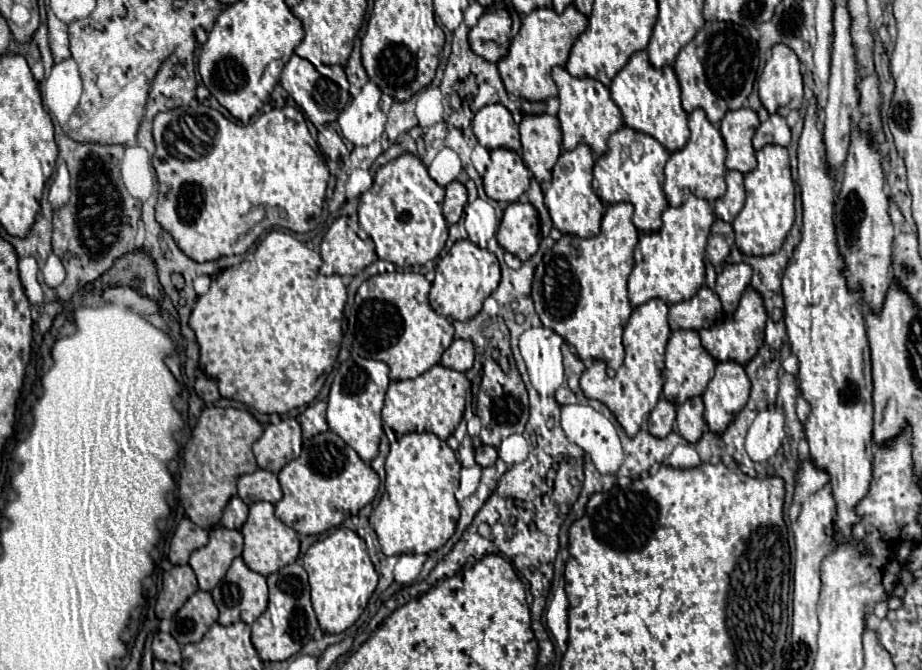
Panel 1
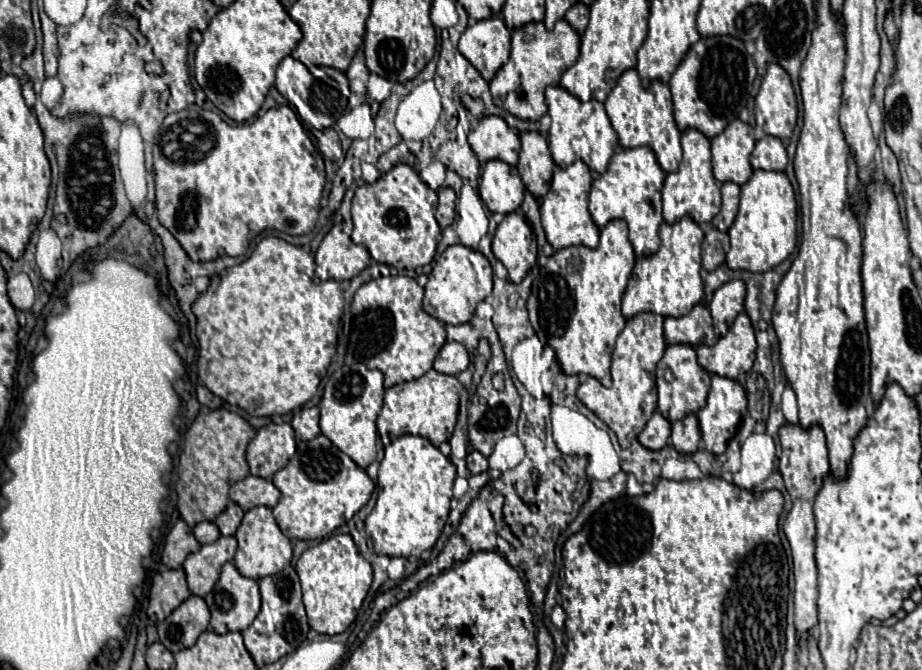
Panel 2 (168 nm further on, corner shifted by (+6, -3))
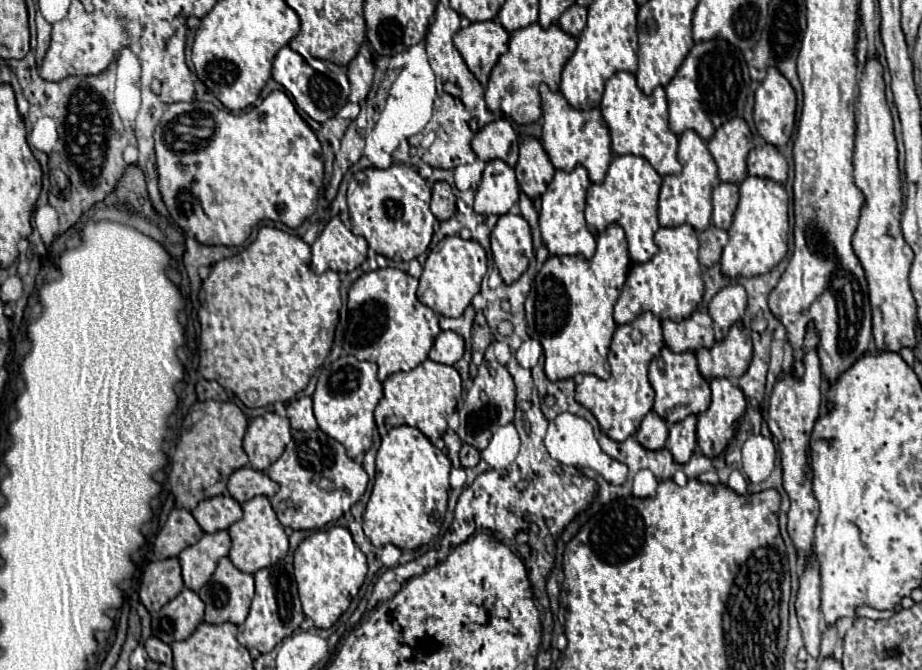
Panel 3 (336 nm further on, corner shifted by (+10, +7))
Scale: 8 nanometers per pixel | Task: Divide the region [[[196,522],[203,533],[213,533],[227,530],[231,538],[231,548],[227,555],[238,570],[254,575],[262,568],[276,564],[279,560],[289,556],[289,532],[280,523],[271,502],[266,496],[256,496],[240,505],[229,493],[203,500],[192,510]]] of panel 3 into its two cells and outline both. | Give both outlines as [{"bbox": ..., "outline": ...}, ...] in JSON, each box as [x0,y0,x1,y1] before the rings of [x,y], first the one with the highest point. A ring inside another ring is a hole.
[{"bbox":[192,493,243,533],"outline":[[[229,493],[203,500],[192,510],[196,522],[203,533],[227,530],[231,524],[243,516],[242,506]]]},{"bbox":[227,495,289,575],"outline":[[[259,495],[243,502],[241,506],[242,518],[227,529],[231,538],[231,548],[227,557],[241,572],[254,575],[258,570],[289,556],[289,532],[278,520],[268,497]]]}]

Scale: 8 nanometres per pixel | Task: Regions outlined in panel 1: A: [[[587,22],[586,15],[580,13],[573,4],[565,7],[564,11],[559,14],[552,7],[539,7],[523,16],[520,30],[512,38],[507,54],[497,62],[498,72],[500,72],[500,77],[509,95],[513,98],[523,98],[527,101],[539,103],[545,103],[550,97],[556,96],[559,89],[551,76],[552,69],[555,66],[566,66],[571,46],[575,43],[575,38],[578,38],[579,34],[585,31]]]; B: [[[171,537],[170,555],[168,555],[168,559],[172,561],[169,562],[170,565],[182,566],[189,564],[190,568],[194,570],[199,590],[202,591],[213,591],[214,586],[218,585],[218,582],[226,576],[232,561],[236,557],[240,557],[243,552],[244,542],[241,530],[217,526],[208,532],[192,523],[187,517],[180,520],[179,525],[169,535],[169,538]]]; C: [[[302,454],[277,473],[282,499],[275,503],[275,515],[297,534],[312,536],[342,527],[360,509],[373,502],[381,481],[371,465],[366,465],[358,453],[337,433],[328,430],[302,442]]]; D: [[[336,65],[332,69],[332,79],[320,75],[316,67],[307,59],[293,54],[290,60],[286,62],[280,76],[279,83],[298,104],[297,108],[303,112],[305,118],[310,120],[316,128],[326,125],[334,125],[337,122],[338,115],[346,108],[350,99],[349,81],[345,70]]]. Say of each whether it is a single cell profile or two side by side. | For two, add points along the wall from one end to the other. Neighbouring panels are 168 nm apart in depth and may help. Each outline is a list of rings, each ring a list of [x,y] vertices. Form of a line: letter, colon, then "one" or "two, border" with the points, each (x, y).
A: one
B: two, border (209, 532), (206, 544), (196, 548), (189, 555), (189, 563)
C: one
D: one

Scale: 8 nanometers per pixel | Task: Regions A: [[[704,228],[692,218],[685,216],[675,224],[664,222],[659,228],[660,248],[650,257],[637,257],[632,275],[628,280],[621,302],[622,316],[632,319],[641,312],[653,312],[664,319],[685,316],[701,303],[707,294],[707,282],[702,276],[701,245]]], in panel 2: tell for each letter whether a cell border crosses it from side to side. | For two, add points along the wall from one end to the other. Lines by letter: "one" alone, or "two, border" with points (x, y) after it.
A: one

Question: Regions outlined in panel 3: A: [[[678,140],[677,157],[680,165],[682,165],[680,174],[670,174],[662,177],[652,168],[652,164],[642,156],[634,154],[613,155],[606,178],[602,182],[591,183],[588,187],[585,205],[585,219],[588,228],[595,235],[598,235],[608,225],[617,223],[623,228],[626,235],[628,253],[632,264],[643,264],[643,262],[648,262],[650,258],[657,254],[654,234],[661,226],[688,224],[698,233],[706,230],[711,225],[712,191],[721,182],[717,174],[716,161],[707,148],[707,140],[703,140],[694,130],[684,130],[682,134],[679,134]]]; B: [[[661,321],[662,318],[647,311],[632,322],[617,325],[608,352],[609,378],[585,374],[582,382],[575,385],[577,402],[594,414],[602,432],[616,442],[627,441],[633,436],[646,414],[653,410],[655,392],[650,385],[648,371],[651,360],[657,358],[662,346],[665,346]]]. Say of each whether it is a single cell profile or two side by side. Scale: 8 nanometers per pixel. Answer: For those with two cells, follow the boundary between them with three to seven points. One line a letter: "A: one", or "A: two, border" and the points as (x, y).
A: two, border (663, 177), (658, 192), (656, 208), (657, 219), (661, 225)
B: one

